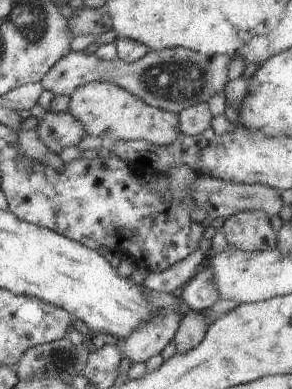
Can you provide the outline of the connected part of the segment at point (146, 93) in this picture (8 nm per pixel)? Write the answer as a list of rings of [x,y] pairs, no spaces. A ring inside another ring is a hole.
[[[184,48],[148,51],[140,61],[134,63],[119,58],[104,61],[95,53],[72,50],[56,63],[41,84],[46,91],[51,91],[58,97],[71,96],[76,89],[88,83],[114,83],[142,99],[146,105],[178,115],[179,111],[206,102],[214,93],[223,89],[228,80],[230,62],[229,56],[207,56]]]

